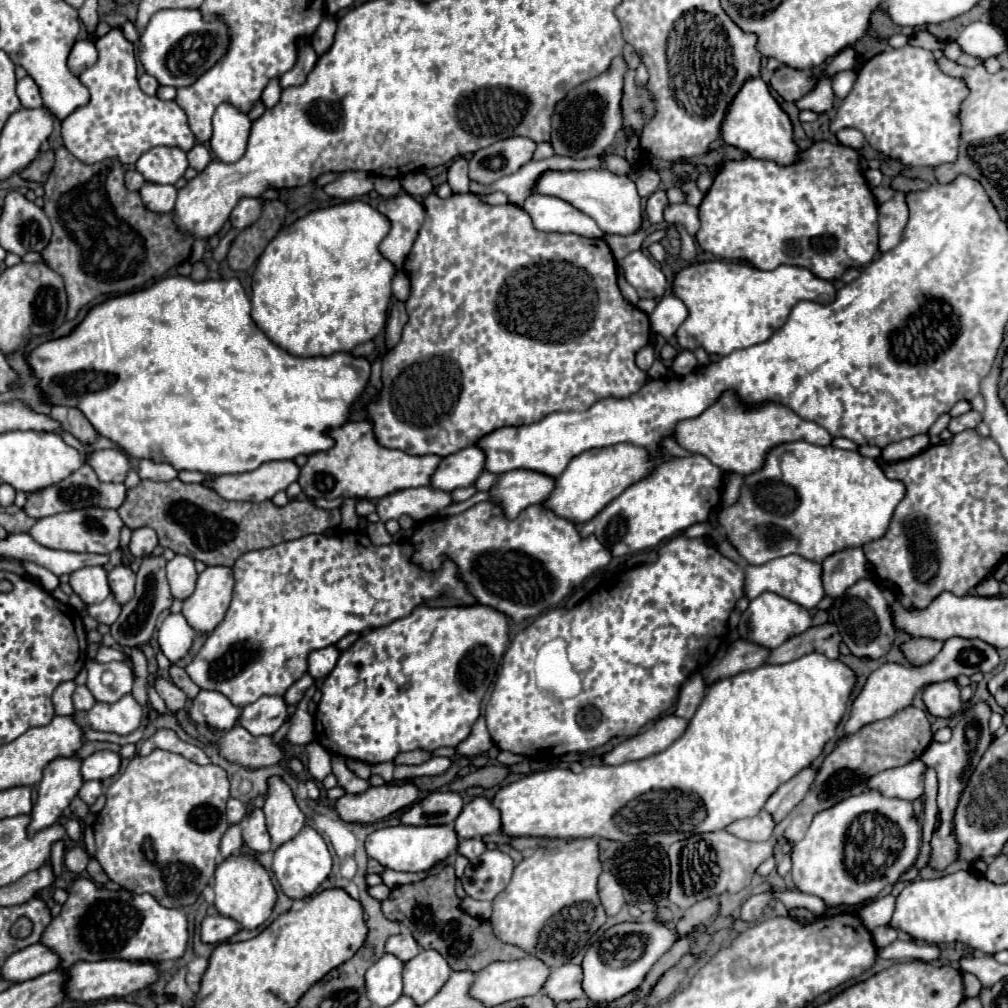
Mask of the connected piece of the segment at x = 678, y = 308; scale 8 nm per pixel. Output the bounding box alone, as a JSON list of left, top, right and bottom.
[649,296,687,338]

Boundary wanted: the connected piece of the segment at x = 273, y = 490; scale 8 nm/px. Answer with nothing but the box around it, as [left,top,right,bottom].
[205,460,299,502]

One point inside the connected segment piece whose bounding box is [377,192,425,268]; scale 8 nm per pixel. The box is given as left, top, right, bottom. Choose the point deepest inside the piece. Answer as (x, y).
(406, 214)

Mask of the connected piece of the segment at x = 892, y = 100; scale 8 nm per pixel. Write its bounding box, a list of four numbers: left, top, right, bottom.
[831,44,969,168]

